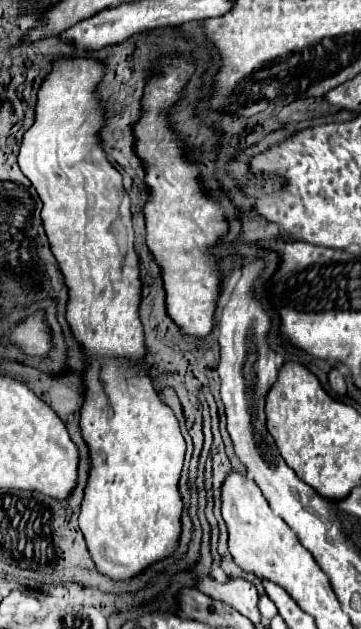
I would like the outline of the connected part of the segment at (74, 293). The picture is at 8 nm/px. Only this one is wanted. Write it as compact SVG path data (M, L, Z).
M56 59L52 71L48 73L48 77L44 79L40 91L38 91L38 105L36 105L36 121L34 125L24 133L22 139L22 147L20 147L20 155L18 155L18 165L22 169L24 175L28 175L28 179L32 181L34 189L38 191L44 207L42 207L42 221L44 221L44 229L46 235L50 239L50 247L54 257L60 263L60 271L64 273L66 285L70 289L70 301L68 301L68 309L66 309L66 319L72 327L74 337L78 339L78 343L84 347L86 355L90 357L90 367L86 373L86 401L82 405L82 435L84 441L90 447L90 457L92 457L92 471L88 477L88 485L84 491L84 503L82 503L82 513L80 513L80 531L86 537L88 543L88 551L90 551L90 559L94 561L98 573L102 573L104 577L112 579L112 581L126 581L132 579L136 575L142 575L142 571L146 571L150 565L154 565L160 559L170 557L172 553L176 553L176 549L180 547L180 537L182 537L182 511L184 511L184 503L182 503L182 495L178 491L178 483L180 483L180 475L182 475L182 467L184 467L184 453L186 453L186 443L184 437L180 435L180 427L178 421L172 413L170 407L160 403L160 397L156 395L152 381L146 377L144 369L138 365L140 359L144 357L144 331L142 325L138 321L138 303L140 303L140 279L138 279L138 257L134 253L134 231L132 231L132 215L130 215L130 199L122 187L122 177L120 173L108 163L106 153L100 147L100 139L98 139L98 131L102 127L104 121L104 111L102 105L94 93L94 87L98 85L98 81L102 79L102 67L100 63L92 61L92 59Z

